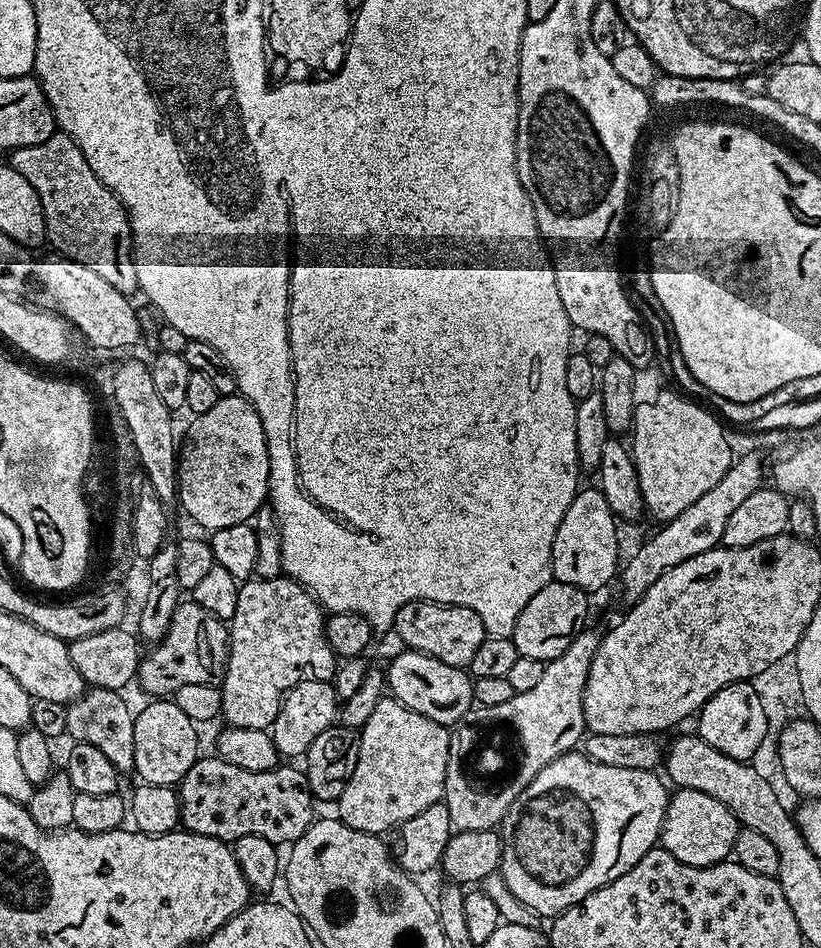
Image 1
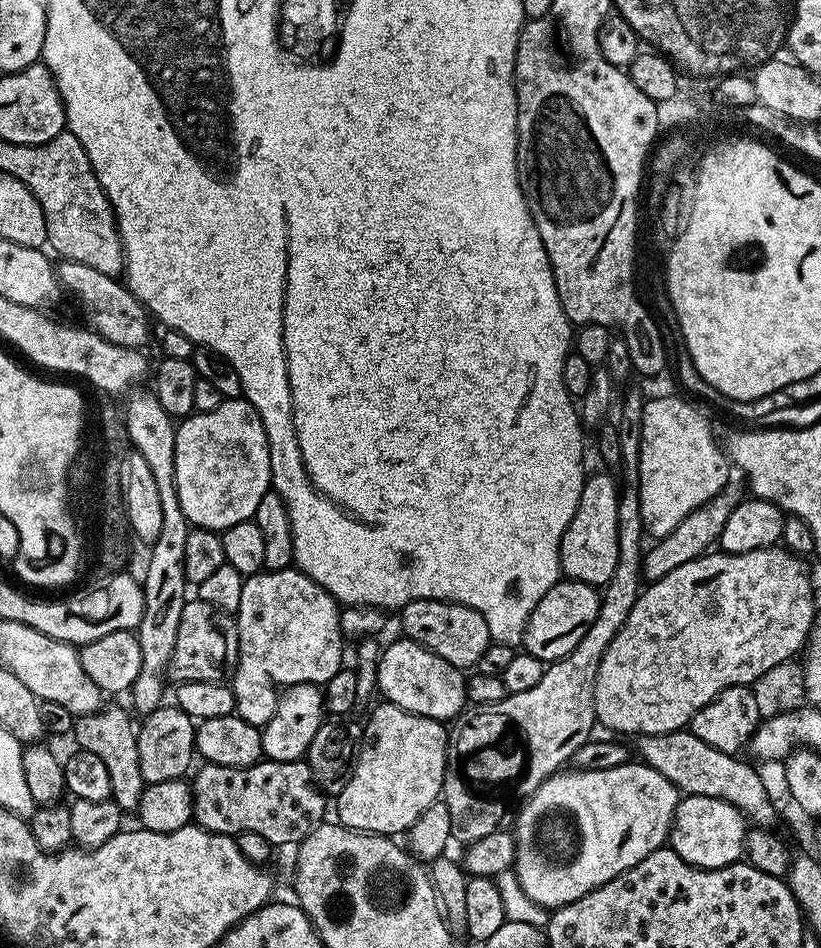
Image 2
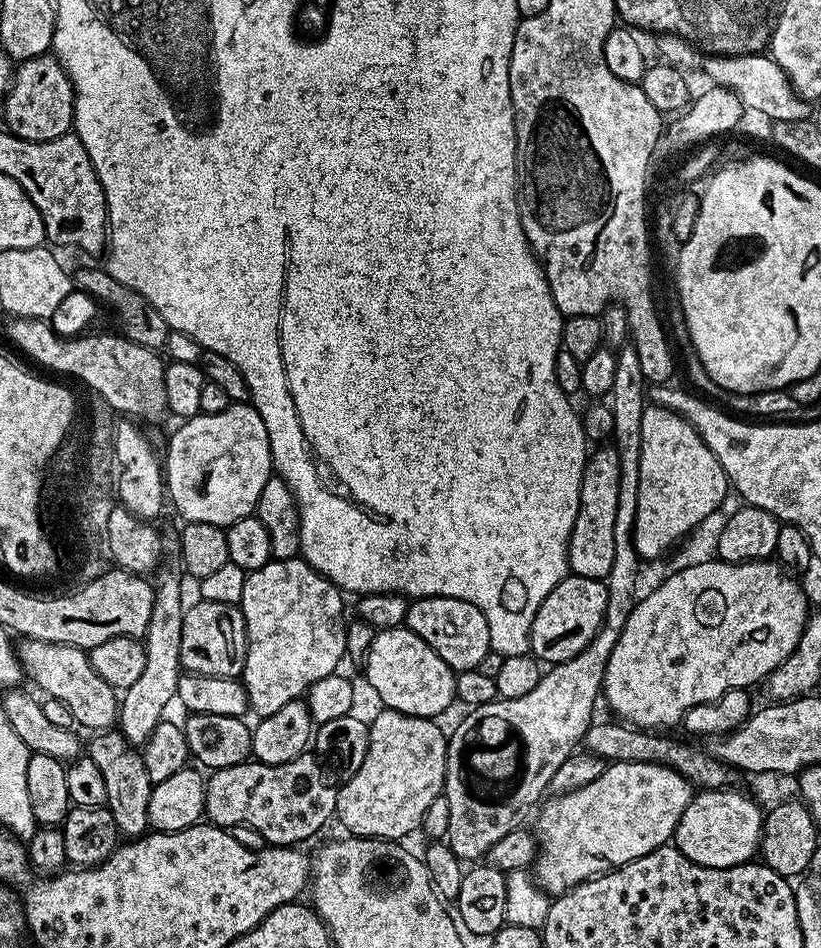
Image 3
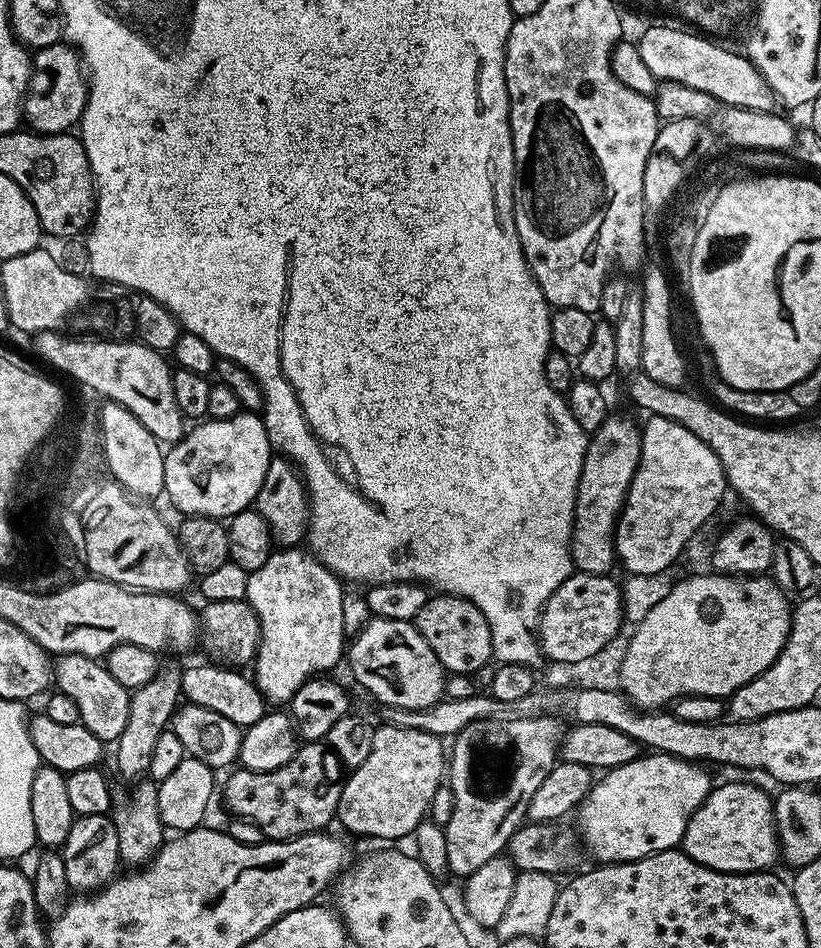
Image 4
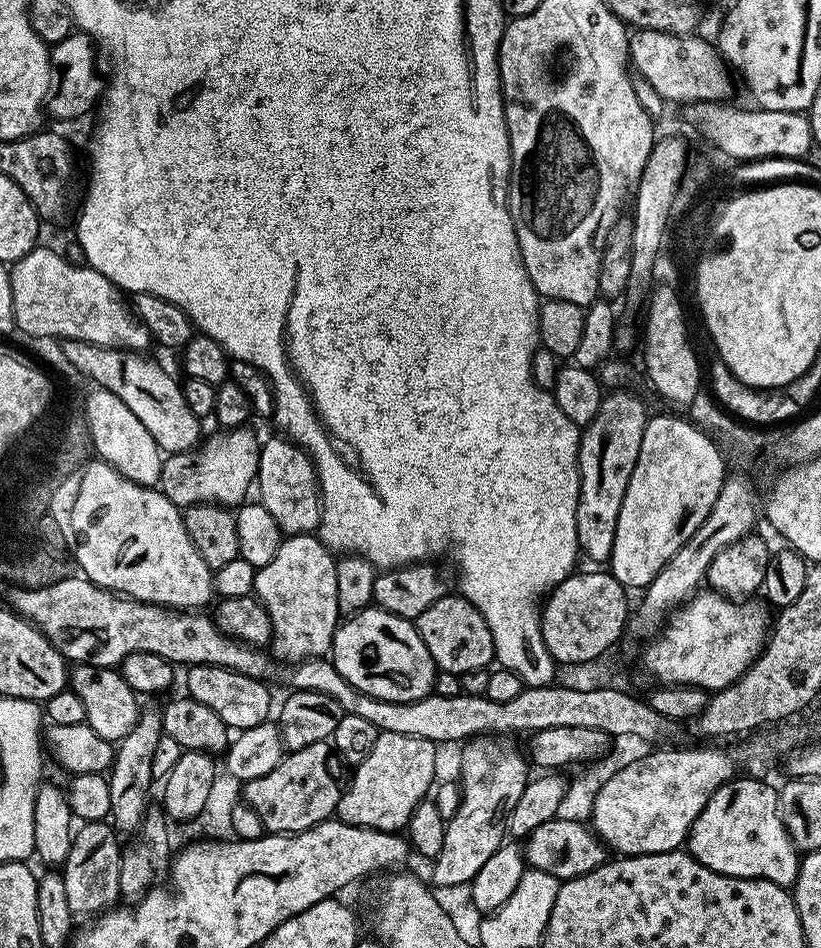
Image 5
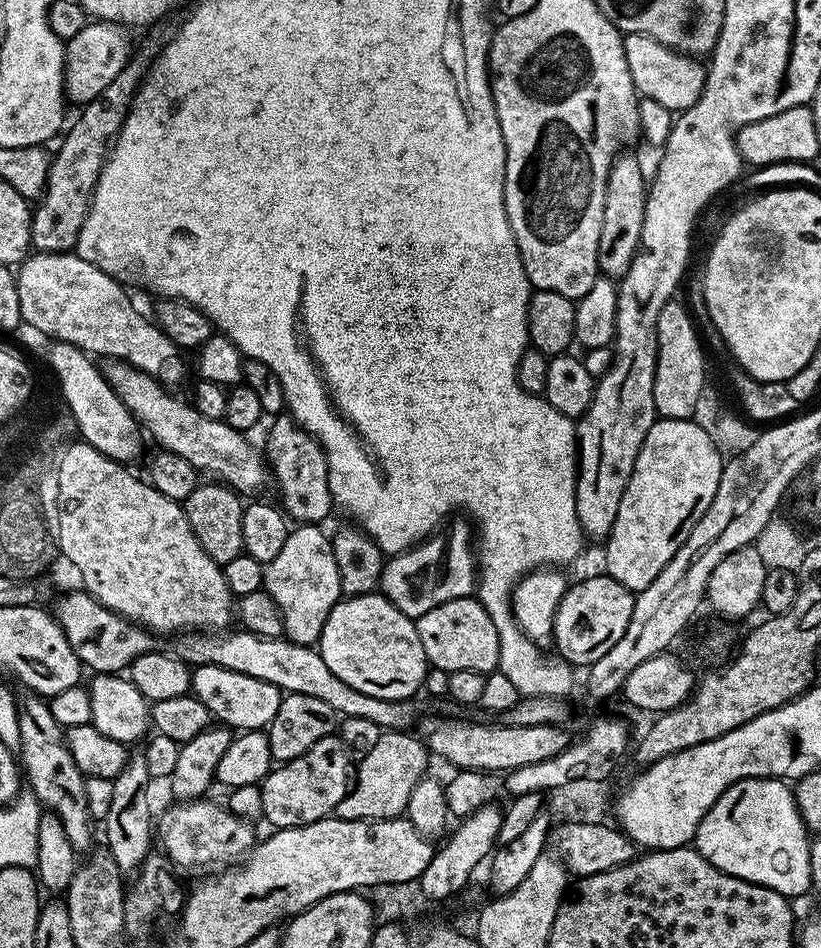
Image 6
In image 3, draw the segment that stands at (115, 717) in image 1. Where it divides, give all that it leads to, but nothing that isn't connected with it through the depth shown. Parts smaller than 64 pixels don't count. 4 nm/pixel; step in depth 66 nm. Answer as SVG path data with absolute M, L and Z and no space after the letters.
M104 730L93 736L96 737L89 744L87 741L86 754L98 765L106 782L106 806L112 811L117 833L124 838L139 838L149 831L148 807L153 785L150 774L146 774L143 755L119 730Z

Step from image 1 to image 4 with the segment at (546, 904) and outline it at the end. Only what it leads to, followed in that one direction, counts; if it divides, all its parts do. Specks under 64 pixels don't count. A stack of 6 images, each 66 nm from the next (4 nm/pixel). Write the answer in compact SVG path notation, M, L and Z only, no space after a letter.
M652 752L651 754L641 754L635 760L626 762L626 766L618 766L617 768L609 768L603 773L604 776L595 781L592 789L588 791L578 809L580 815L580 828L578 827L578 835L582 841L583 847L592 851L593 861L600 864L625 864L627 860L641 860L646 858L652 852L665 852L667 848L676 848L684 839L684 831L690 822L690 818L698 810L698 806L702 806L702 802L708 797L709 792L714 787L714 781L708 777L709 769L701 766L699 763L684 760L681 756L667 756L664 752Z

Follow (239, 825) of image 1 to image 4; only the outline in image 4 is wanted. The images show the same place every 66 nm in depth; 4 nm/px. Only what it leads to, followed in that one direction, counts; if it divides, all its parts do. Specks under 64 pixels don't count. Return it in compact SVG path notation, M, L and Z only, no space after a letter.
M304 742L297 747L294 758L286 766L278 766L278 770L255 772L237 767L236 773L222 784L225 806L233 817L256 824L268 840L293 840L307 832L327 829L336 815L341 785L328 777L324 750L323 743Z

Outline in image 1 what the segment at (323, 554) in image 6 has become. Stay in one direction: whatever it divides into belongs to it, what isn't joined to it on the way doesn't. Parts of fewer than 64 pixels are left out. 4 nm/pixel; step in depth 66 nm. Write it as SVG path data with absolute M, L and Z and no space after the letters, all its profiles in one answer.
M283 574L261 580L243 581L238 590L238 606L228 633L228 665L222 683L222 716L234 727L271 729L278 718L280 702L285 692L303 680L332 680L336 675L338 657L326 638L326 613L320 601L297 580Z

